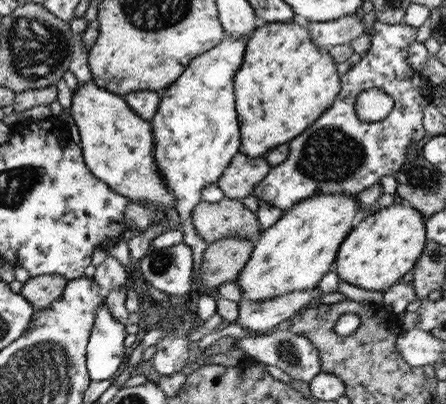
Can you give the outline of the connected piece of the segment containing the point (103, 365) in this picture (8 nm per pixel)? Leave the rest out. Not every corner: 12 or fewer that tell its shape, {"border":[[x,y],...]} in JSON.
{"border":[[99,302],[85,346],[91,381],[114,379],[126,360],[124,324]]}

